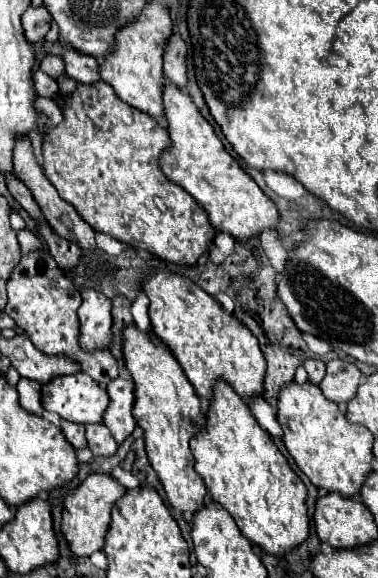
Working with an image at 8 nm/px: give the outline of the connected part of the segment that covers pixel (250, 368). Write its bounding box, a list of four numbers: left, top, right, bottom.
[144,270,266,402]

